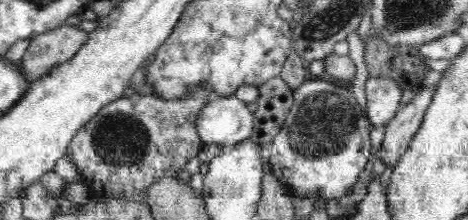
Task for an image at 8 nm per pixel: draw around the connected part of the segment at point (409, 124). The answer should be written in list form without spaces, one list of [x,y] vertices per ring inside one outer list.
[[[430,85],[419,88],[418,94],[411,102],[401,106],[396,116],[385,126],[381,149],[374,156],[380,158],[390,170],[394,170],[396,162],[400,160],[400,156],[418,132],[436,87],[437,85]]]

